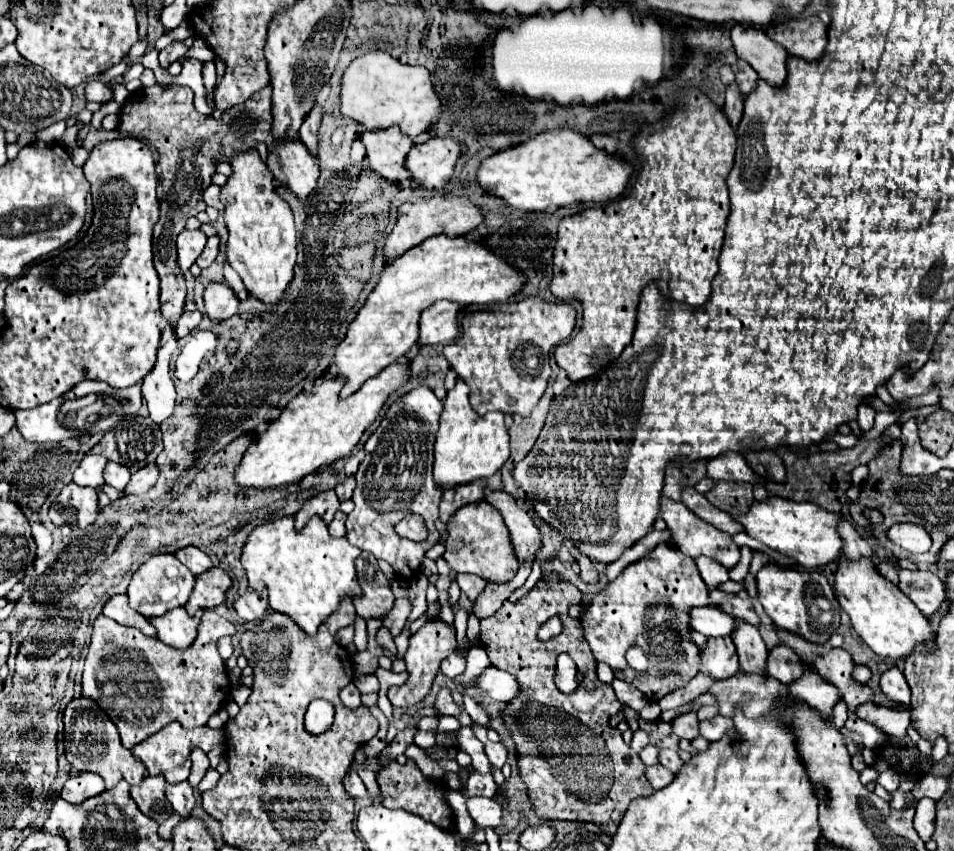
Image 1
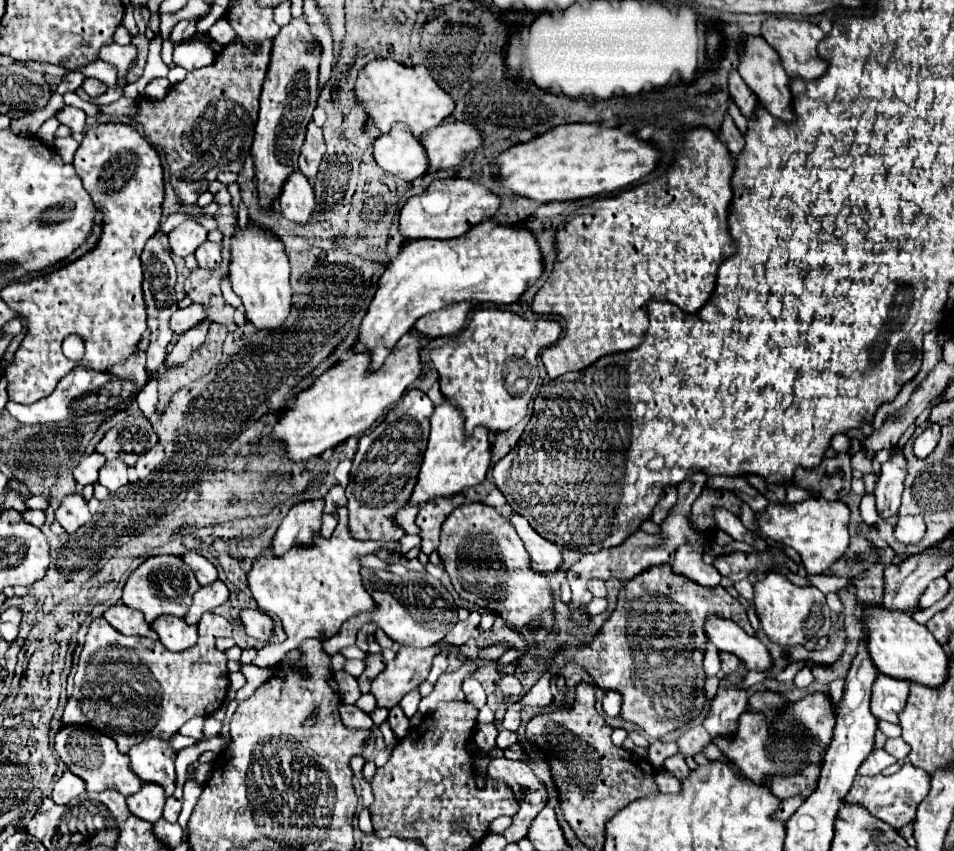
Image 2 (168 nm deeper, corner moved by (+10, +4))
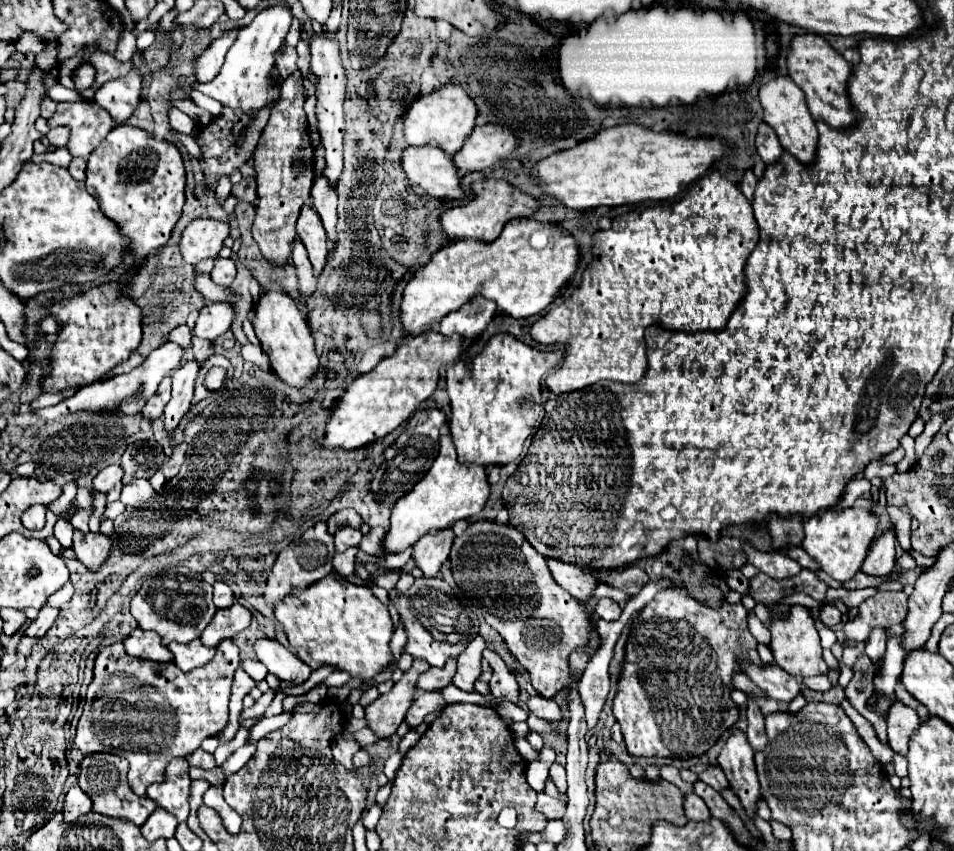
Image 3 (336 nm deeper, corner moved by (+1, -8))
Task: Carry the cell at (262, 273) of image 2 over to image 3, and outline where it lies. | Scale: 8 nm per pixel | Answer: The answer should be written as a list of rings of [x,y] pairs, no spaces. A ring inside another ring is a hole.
[[[273,285],[267,293],[261,295],[259,303],[251,311],[253,327],[257,333],[257,339],[261,341],[263,351],[271,359],[271,369],[291,387],[303,389],[319,371],[319,357],[315,353],[315,341],[311,337],[311,329],[307,327],[307,321],[303,319],[301,311],[297,311],[297,303],[291,295],[281,291],[277,285]]]

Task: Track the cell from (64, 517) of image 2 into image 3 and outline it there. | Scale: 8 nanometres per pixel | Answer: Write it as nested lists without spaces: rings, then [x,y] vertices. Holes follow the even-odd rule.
[[[75,531],[73,535],[73,551],[77,559],[89,569],[89,571],[99,571],[105,559],[111,553],[111,539],[105,537],[103,533],[79,533]]]

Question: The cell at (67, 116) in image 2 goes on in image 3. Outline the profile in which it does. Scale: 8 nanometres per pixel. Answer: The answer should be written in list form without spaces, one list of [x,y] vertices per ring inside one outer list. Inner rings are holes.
[[[61,147],[61,149],[57,149],[57,151],[53,151],[53,153],[39,153],[39,155],[33,155],[29,161],[31,161],[31,163],[49,161],[49,163],[53,163],[53,165],[69,167],[69,163],[71,163],[71,155],[69,155],[69,151],[67,151],[65,147]]]

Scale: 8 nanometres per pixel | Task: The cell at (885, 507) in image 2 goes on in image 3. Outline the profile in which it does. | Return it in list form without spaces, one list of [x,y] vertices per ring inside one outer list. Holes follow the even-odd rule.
[[[887,531],[883,537],[879,537],[863,561],[863,573],[867,575],[889,575],[895,569],[895,531]]]

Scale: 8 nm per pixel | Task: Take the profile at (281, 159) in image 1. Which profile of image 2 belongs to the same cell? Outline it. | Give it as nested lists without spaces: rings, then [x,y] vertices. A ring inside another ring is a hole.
[[[298,169],[290,173],[286,185],[282,185],[282,193],[278,195],[278,205],[282,215],[290,221],[306,223],[310,219],[310,213],[316,207],[314,191],[310,181]]]

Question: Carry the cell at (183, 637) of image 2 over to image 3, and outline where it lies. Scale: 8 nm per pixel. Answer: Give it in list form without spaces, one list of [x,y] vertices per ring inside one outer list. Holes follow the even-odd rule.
[[[199,639],[187,643],[187,645],[181,645],[181,643],[171,643],[169,645],[169,651],[173,653],[175,657],[175,665],[181,669],[181,671],[193,671],[197,667],[203,667],[205,663],[209,663],[215,655],[215,649],[209,649],[205,647]]]

